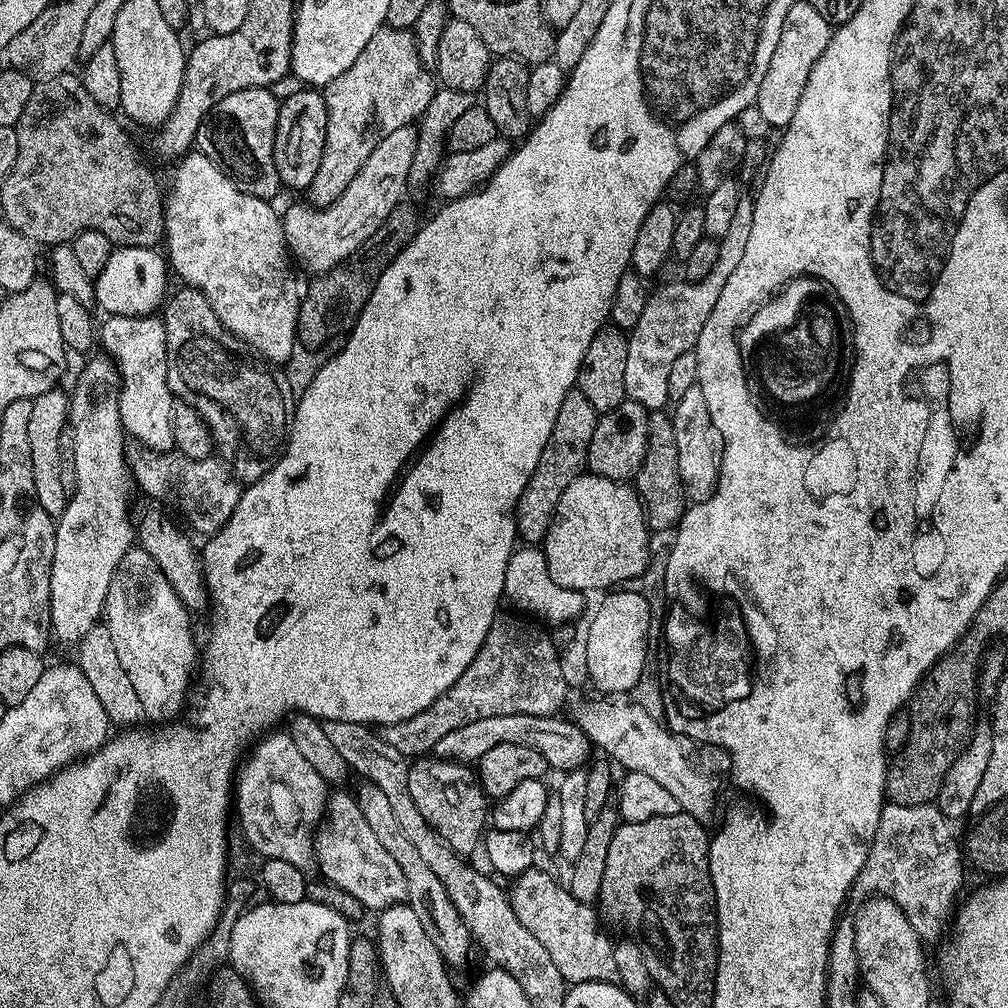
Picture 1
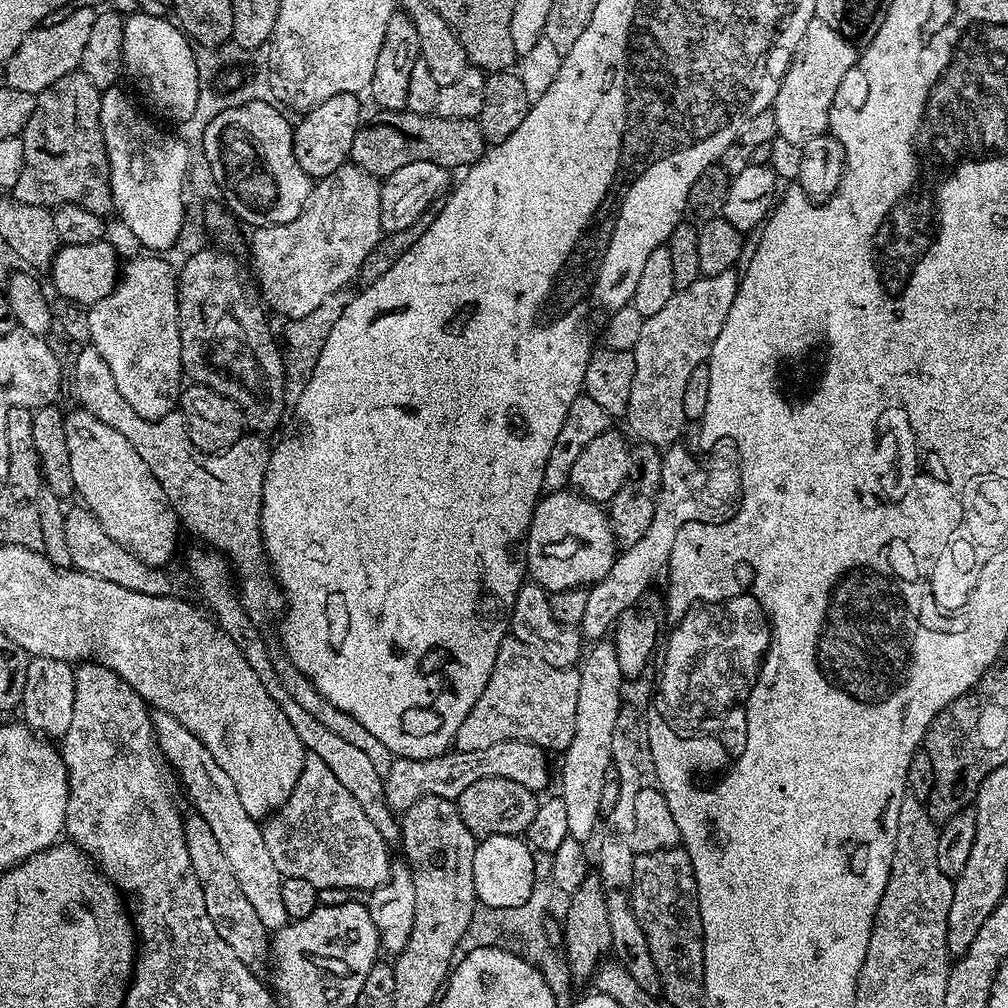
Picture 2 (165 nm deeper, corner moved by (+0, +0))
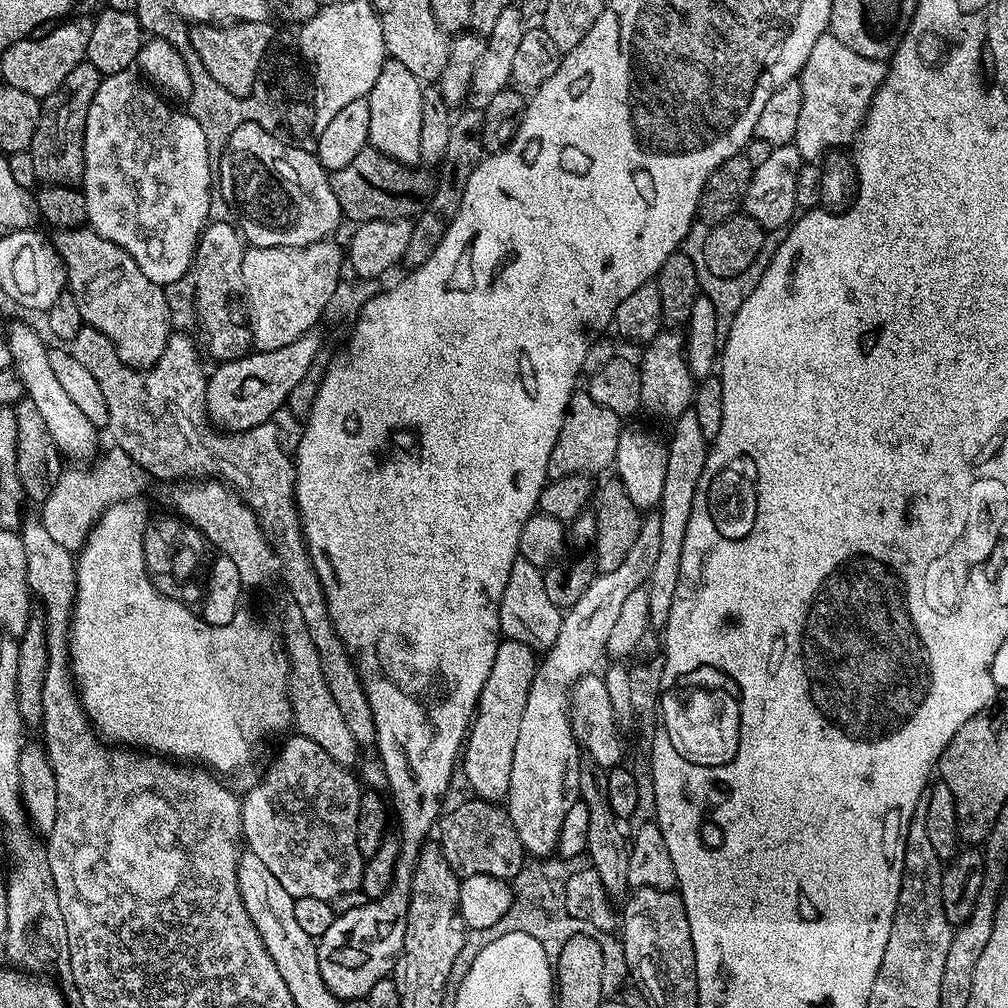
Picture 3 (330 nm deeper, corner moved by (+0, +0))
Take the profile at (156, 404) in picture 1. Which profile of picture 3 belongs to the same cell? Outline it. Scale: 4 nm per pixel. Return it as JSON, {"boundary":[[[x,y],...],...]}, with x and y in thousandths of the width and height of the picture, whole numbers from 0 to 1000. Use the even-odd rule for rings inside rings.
{"boundary":[[[89,224],[59,227],[54,241],[63,258],[66,289],[71,291],[73,300],[77,300],[84,322],[105,331],[115,344],[117,355],[127,364],[142,367],[155,361],[173,329],[164,287],[149,280],[121,244],[101,236]]]}

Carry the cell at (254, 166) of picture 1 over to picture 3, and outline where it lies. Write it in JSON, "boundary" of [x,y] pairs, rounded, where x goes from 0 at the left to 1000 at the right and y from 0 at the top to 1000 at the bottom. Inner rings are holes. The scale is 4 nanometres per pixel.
{"boundary":[[[245,122],[236,124],[226,135],[221,150],[216,155],[216,194],[223,198],[236,213],[242,214],[236,218],[236,225],[245,241],[252,246],[303,246],[305,242],[314,242],[316,238],[326,237],[330,233],[329,229],[336,224],[339,219],[339,211],[335,204],[335,196],[331,196],[331,188],[329,188],[329,180],[326,172],[322,171],[316,159],[309,150],[304,149],[305,146],[295,145],[293,142],[284,138],[278,138],[271,132],[266,132],[260,125],[253,122]]]}

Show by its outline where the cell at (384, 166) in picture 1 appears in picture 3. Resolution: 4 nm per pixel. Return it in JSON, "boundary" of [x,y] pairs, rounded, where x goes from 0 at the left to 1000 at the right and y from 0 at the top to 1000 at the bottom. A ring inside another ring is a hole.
{"boundary":[[[326,236],[323,238],[316,238],[314,242],[305,242],[303,246],[252,246],[247,245],[240,256],[240,276],[242,277],[242,289],[240,291],[241,301],[244,303],[244,313],[246,315],[246,324],[250,327],[251,342],[257,348],[267,349],[268,347],[276,347],[280,343],[284,343],[288,339],[297,337],[299,333],[309,330],[310,325],[317,317],[317,313],[320,314],[325,309],[325,301],[327,300],[328,292],[331,291],[332,285],[335,284],[339,277],[339,271],[343,266],[343,250],[339,245],[336,246],[332,242],[332,237]]]}

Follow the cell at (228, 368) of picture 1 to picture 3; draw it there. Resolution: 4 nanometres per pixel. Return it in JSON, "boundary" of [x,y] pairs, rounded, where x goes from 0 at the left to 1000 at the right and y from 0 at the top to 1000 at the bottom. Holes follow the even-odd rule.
{"boundary":[[[214,217],[202,227],[194,245],[192,269],[188,274],[190,290],[194,293],[194,313],[206,336],[206,349],[214,359],[245,353],[251,344],[250,327],[246,324],[244,306],[240,301],[240,256],[243,249],[244,239],[237,225]]]}

